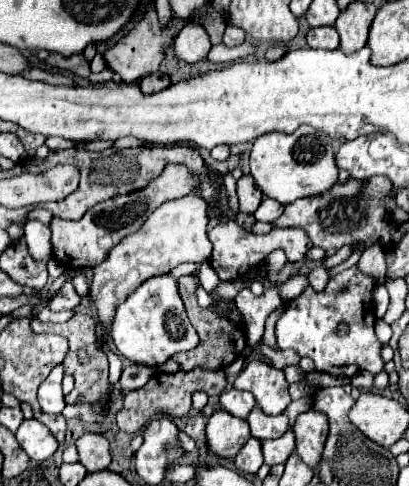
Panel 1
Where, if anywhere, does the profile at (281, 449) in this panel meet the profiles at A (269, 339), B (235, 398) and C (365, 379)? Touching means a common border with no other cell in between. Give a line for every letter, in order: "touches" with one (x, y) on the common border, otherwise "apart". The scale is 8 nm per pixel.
A: apart
B: apart
C: apart

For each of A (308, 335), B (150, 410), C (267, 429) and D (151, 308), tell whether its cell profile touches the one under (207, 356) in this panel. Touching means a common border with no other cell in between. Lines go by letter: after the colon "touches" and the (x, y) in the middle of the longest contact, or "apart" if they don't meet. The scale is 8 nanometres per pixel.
A: apart
B: touches (201, 366)
C: apart
D: touches (188, 320)

